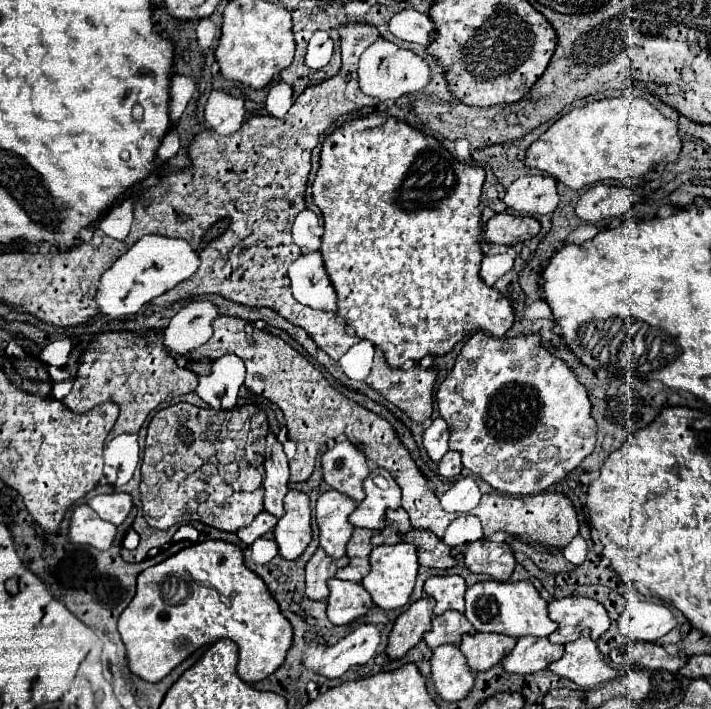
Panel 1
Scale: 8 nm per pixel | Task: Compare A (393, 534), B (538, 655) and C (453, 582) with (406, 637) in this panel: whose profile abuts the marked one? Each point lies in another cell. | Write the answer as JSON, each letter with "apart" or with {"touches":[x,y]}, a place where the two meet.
{"A":"apart","B":"apart","C":{"touches":[433,600]}}

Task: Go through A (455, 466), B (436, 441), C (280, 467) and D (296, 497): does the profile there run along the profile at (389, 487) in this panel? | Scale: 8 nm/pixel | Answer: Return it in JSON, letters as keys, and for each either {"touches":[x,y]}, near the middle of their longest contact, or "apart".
{"A":"apart","B":"apart","C":"apart","D":"apart"}

